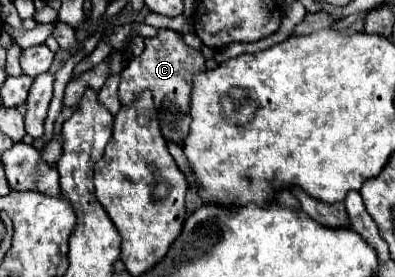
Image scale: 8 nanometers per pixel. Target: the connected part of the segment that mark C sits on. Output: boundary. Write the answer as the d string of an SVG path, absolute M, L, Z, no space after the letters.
M160 28L156 36L145 39L144 54L130 60L122 70L122 82L118 88L118 96L122 106L130 106L134 96L142 90L152 90L156 112L160 114L160 128L166 140L172 140L182 146L182 140L188 136L190 130L190 90L192 90L192 76L196 72L204 72L206 58L200 50L194 50L184 44L182 36L174 30Z

